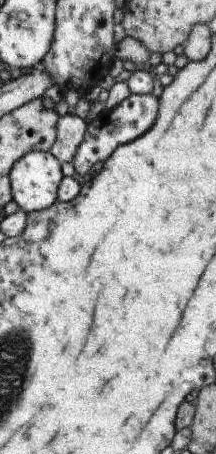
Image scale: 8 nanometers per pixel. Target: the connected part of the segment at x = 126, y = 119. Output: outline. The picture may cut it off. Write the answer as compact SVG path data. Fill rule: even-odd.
M147 93L146 95L131 94L115 108L105 108L101 111L86 124L83 142L72 160L76 172L83 176L89 174L97 162L105 162L118 146L129 144L135 138L139 138L141 134L145 134L153 126L155 118L157 118L157 110L159 110L157 97L152 93Z

